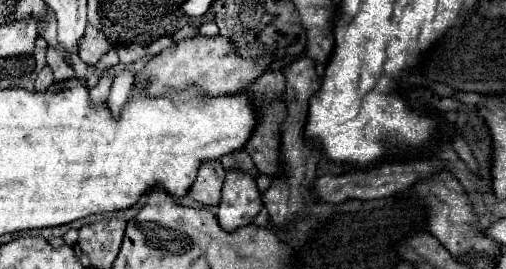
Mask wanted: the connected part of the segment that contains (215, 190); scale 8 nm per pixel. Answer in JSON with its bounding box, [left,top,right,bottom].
[188,161,224,205]

